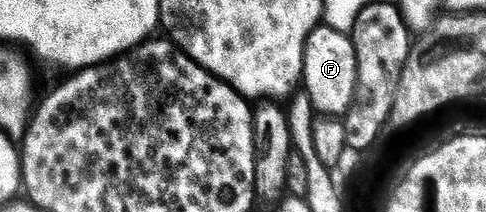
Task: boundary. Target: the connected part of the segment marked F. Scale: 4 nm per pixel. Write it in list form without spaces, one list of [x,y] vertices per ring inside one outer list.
[[[319,24],[310,33],[310,38],[306,42],[306,59],[304,60],[302,77],[304,79],[304,91],[311,98],[311,104],[319,115],[342,116],[346,109],[349,111],[355,105],[359,84],[358,57],[356,56],[353,37],[350,34],[336,32],[331,26]]]

